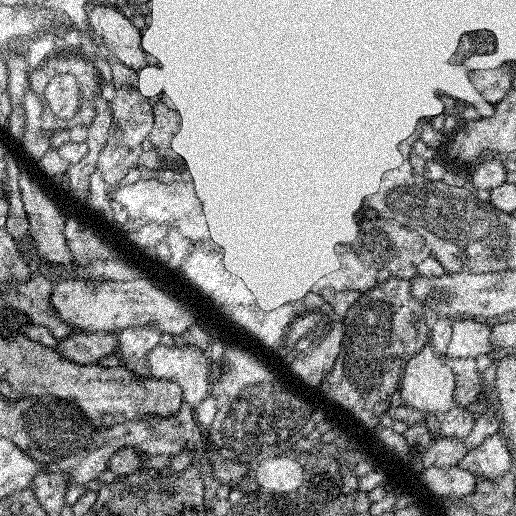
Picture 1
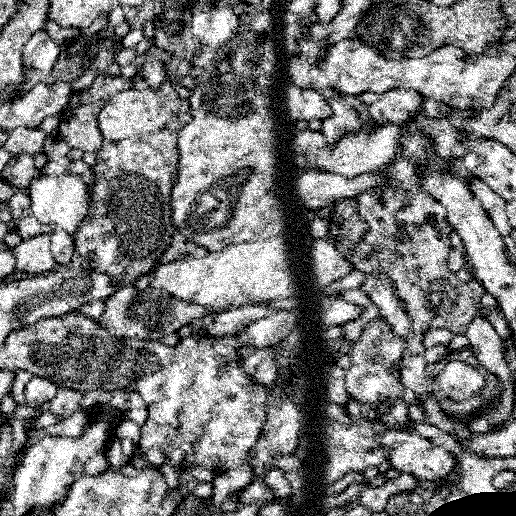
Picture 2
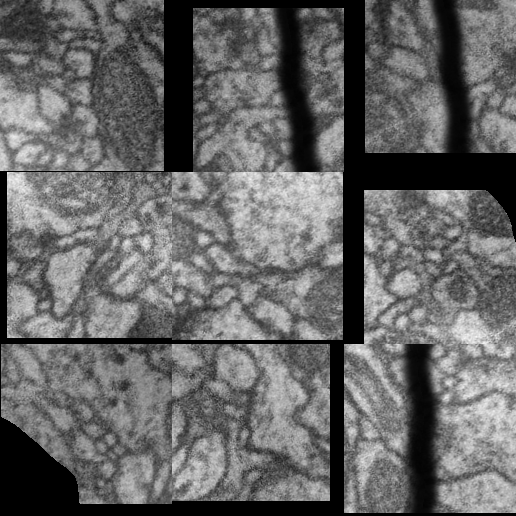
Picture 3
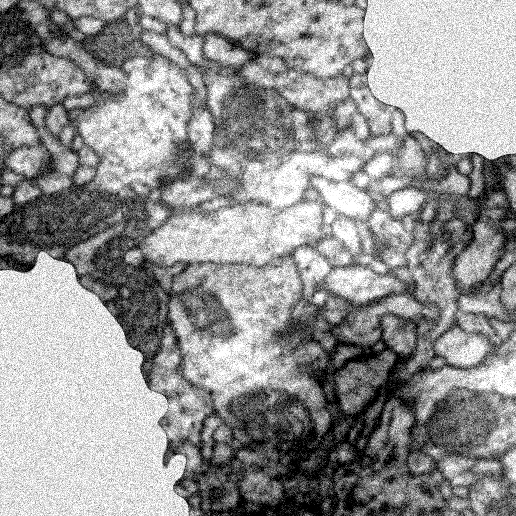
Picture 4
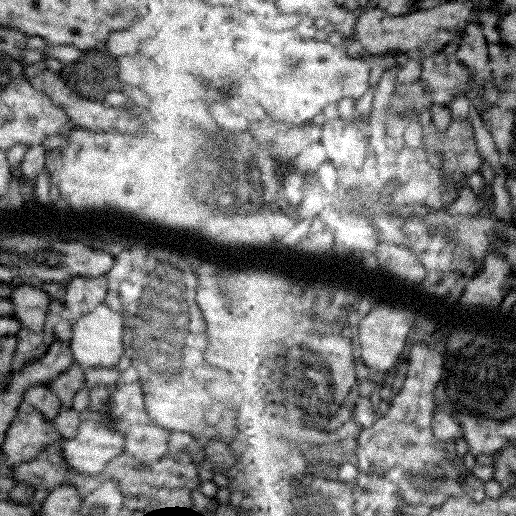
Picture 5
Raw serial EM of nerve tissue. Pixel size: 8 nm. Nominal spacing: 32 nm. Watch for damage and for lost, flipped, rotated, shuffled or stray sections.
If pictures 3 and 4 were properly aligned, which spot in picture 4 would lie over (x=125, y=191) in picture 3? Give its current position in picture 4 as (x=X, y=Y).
(x=313, y=466)

